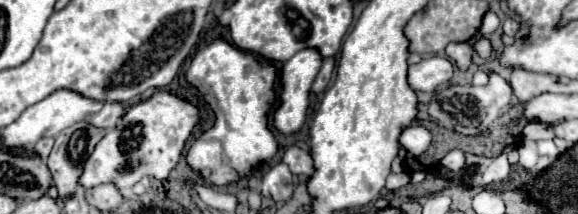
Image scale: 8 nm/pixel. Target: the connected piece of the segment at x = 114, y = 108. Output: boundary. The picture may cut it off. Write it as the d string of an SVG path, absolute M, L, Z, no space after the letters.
M112 101L112 103L104 103L102 111L94 113L92 117L88 117L88 121L94 127L104 127L106 129L106 127L114 127L120 121L122 113L124 113L124 105L118 103L118 101Z

